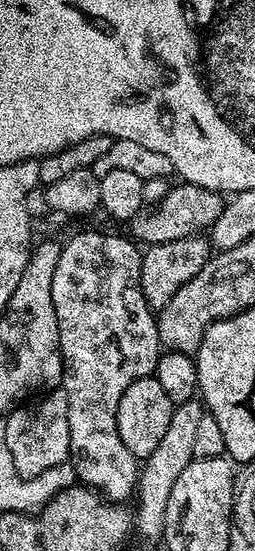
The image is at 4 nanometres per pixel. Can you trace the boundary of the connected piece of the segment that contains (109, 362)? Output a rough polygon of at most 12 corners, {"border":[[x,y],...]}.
{"border":[[129,236],[62,245],[52,303],[68,463],[115,503],[140,459],[116,427],[158,323]]}

